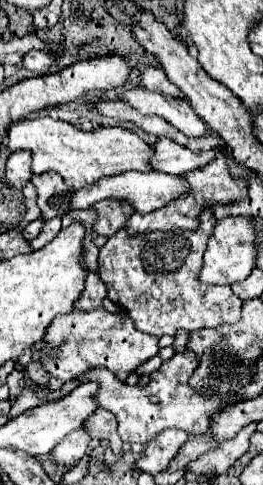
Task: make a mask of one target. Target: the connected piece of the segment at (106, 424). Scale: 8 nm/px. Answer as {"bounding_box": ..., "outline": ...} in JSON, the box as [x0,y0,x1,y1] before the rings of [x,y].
{"bounding_box":[82,408,124,452],"outline":[[[96,408],[92,416],[88,416],[82,424],[84,430],[88,430],[88,434],[96,440],[102,440],[106,438],[110,442],[110,448],[112,452],[122,452],[122,446],[124,442],[120,440],[118,436],[118,420],[114,418],[114,414],[110,414],[108,410],[102,410],[102,408]]]}

